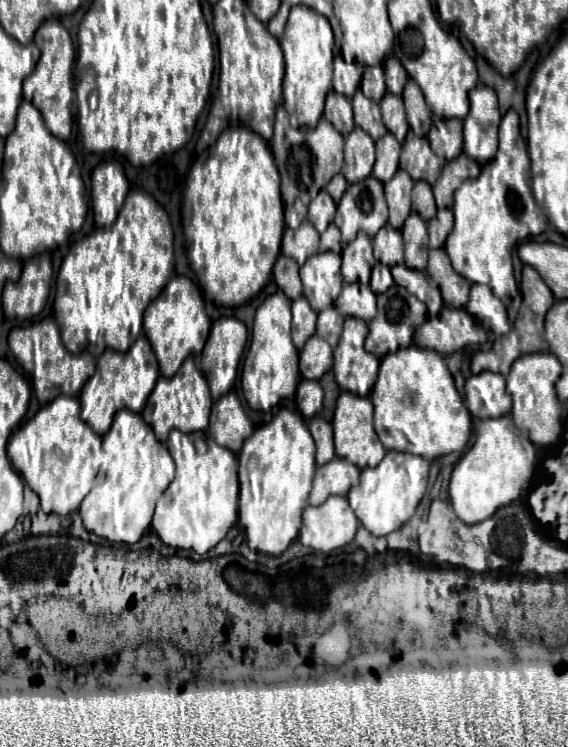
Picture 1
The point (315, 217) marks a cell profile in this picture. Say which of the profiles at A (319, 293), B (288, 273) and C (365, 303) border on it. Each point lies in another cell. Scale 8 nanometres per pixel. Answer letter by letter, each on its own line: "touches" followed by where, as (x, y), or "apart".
A: apart
B: apart
C: apart

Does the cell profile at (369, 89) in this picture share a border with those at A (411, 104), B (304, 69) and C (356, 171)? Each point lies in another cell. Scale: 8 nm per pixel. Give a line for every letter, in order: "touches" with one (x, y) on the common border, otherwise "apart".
A: apart
B: apart
C: apart

